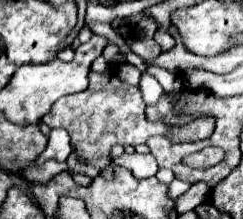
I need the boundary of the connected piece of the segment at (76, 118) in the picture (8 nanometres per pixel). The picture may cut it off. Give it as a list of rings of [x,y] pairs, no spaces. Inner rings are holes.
[[[94,71],[90,73],[90,85],[86,91],[62,97],[56,101],[50,109],[48,115],[44,115],[44,123],[48,127],[64,127],[70,133],[72,147],[76,149],[78,157],[84,157],[88,165],[94,167],[108,167],[110,165],[110,149],[112,145],[140,145],[146,143],[148,137],[152,135],[162,135],[172,139],[174,143],[194,143],[208,139],[214,133],[214,117],[208,113],[200,113],[196,119],[192,119],[186,125],[173,126],[166,125],[164,121],[148,121],[144,115],[144,99],[140,95],[138,87],[132,87],[116,77],[114,71],[106,71],[104,75],[96,75]]]

